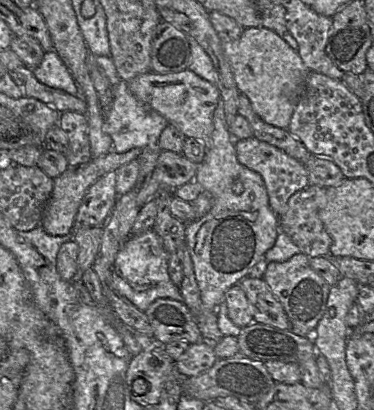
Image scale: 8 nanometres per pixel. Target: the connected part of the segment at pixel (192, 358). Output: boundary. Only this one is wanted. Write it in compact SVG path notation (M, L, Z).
M197 342L189 344L175 364L180 377L190 377L208 370L217 360L213 344Z

